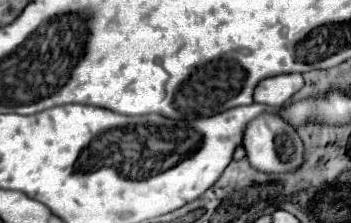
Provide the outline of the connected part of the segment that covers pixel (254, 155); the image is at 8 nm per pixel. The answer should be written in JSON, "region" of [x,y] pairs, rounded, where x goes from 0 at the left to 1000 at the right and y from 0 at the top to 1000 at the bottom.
{"region":[[[746,511],[724,547],[712,547],[712,565],[701,574],[695,673],[707,726],[752,780],[821,780],[855,762],[866,735],[866,646],[855,610],[832,565],[809,565],[809,547],[775,511]]]}

